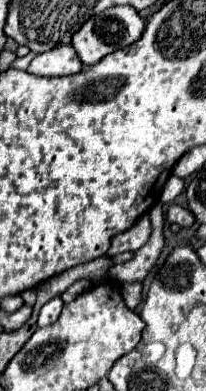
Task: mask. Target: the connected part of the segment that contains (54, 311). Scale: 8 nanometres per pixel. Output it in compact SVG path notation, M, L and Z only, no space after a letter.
M53 297L51 301L47 301L47 303L43 305L41 313L39 313L37 325L39 325L39 327L43 327L43 325L53 325L53 323L59 319L59 315L61 315L61 307L63 307L61 297Z

